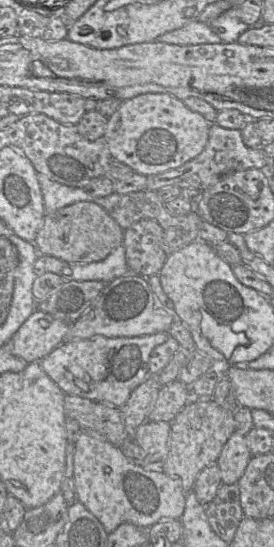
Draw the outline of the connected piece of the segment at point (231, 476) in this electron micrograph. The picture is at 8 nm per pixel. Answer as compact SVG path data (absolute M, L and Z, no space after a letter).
M234 432L216 460L222 483L228 485L237 483L251 458L245 436Z

